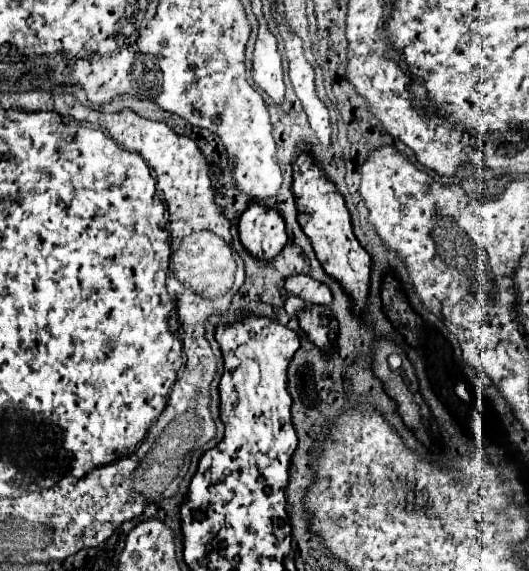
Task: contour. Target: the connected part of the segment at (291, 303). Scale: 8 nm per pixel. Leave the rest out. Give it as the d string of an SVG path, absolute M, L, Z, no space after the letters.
M290 295L290 297L286 297L286 301L284 301L284 309L286 309L286 313L288 313L290 317L298 317L298 311L304 311L304 309L306 309L306 303L304 303L302 299Z

